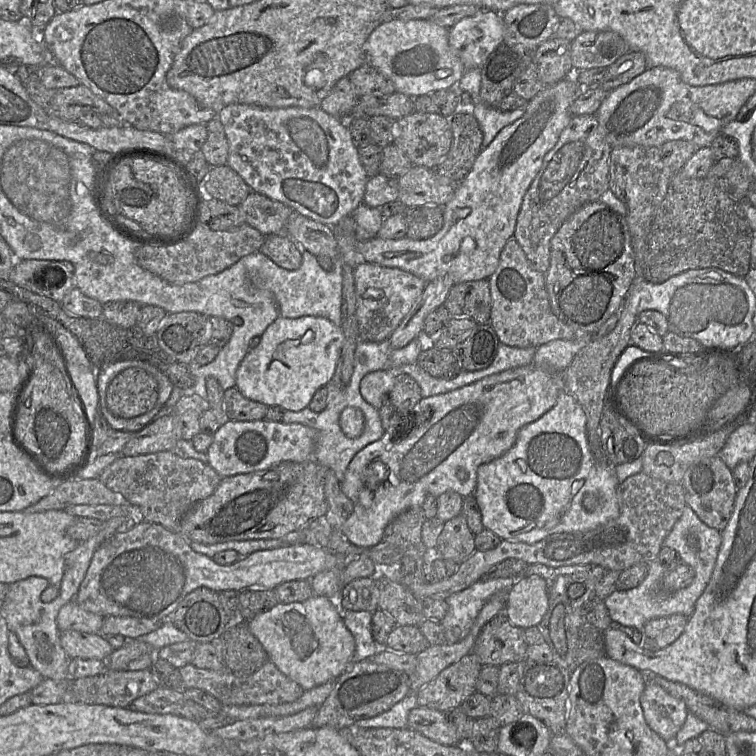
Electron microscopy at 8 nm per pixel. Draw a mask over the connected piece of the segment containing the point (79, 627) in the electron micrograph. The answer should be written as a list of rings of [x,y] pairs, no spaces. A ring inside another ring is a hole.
[[[76,600],[63,605],[57,615],[57,625],[60,631],[100,633],[103,622],[103,616],[83,609]]]

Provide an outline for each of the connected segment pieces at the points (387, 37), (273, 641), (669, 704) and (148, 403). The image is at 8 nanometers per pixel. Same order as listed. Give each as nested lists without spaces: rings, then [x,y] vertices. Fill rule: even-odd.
[[[391,19],[381,23],[365,43],[366,63],[388,78],[395,92],[416,98],[449,89],[465,73],[465,67],[449,44],[449,29],[430,19]]]
[[[312,595],[302,602],[279,602],[270,610],[256,615],[249,621],[244,621],[251,633],[260,641],[268,659],[288,678],[299,684],[304,690],[310,690],[328,681],[335,681],[353,663],[355,640],[347,629],[342,611],[337,601],[324,596]]]
[[[647,676],[647,681],[644,690],[640,696],[640,704],[643,711],[644,719],[648,726],[657,733],[664,741],[668,743],[673,743],[676,734],[679,732],[683,726],[689,710],[685,705],[684,701],[670,695],[666,690],[664,690],[660,685],[653,681],[649,681],[649,676]]]
[[[140,368],[121,371],[109,384],[106,403],[117,417],[134,418],[149,412],[158,400],[158,383]]]

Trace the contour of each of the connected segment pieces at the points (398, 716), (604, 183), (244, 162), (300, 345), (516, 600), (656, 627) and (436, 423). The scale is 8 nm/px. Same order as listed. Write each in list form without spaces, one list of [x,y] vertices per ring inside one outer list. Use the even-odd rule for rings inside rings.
[[[409,692],[401,701],[396,703],[391,709],[377,716],[363,718],[353,725],[354,729],[376,728],[405,728],[409,712],[418,706],[417,692]]]
[[[595,114],[591,115],[579,115],[573,116],[566,128],[561,132],[557,143],[555,146],[547,152],[543,158],[542,166],[539,169],[537,175],[533,179],[530,187],[523,197],[523,201],[519,210],[519,214],[516,221],[515,231],[513,238],[519,243],[522,247],[529,264],[531,267],[539,272],[546,273],[550,266],[550,241],[560,226],[569,218],[576,210],[578,210],[583,205],[597,201],[600,199],[601,195],[609,189],[609,158],[612,147],[608,144],[603,134],[602,129],[599,126],[598,120]]]
[[[230,104],[217,114],[228,140],[227,164],[253,192],[334,227],[363,203],[367,173],[346,121],[316,108]]]
[[[319,316],[278,318],[260,337],[259,344],[250,349],[236,372],[236,388],[246,398],[265,404],[281,406],[285,410],[300,411],[308,407],[315,392],[334,377],[341,356],[345,336],[342,328]]]
[[[538,575],[517,579],[507,593],[504,614],[521,629],[539,625],[549,605],[547,584]]]
[[[683,614],[655,618],[648,621],[642,632],[645,636],[655,640],[659,649],[664,649],[675,642],[683,633],[689,617]]]
[[[530,364],[489,375],[474,383],[444,394],[422,397],[413,409],[413,412],[409,416],[405,417],[403,422],[400,424],[398,427],[400,430],[397,431],[394,426],[384,430],[384,434],[379,440],[365,446],[351,460],[344,478],[340,482],[340,488],[341,491],[351,500],[354,508],[341,528],[342,534],[345,535],[346,539],[355,546],[371,548],[382,541],[384,530],[393,519],[410,508],[421,507],[426,497],[438,497],[446,491],[457,492],[462,497],[473,495],[477,484],[477,470],[479,466],[491,462],[506,453],[514,445],[520,429],[527,424],[536,421],[543,414],[549,411],[555,405],[562,390],[563,381],[560,373],[548,372]]]

